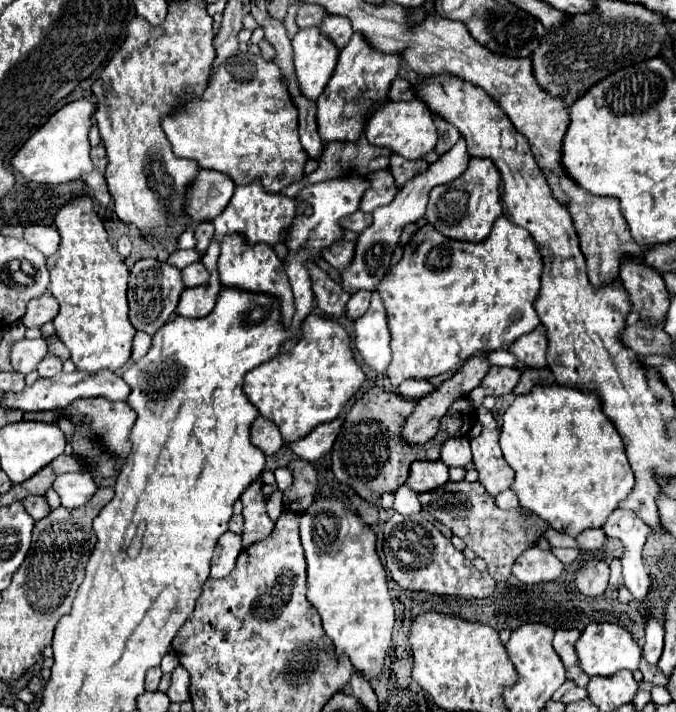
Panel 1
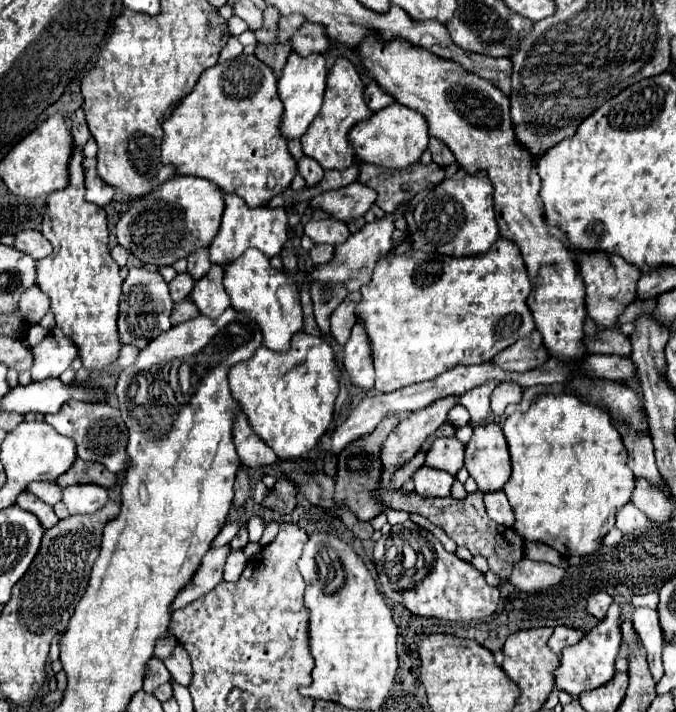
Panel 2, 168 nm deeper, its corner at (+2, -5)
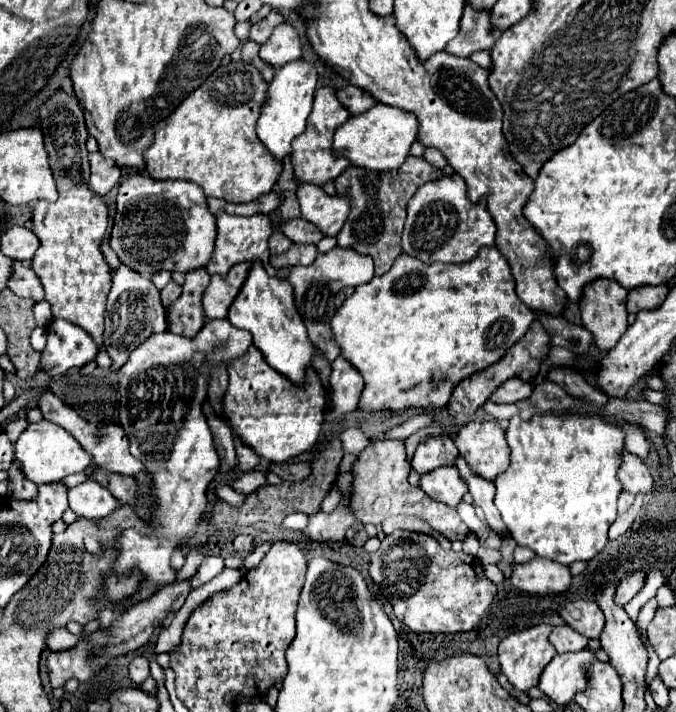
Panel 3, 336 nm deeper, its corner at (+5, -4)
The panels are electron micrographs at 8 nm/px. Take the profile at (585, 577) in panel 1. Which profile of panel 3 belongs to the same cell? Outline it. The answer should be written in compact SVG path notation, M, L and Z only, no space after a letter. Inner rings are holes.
M576 600L564 606L560 616L572 626L576 632L590 640L598 640L604 630L604 614L600 606L592 600Z

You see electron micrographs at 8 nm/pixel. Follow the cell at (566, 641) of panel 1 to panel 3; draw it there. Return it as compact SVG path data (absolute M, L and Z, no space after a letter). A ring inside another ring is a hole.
M556 626L550 634L550 644L556 648L558 654L564 654L564 652L578 652L588 644L588 640L570 626Z

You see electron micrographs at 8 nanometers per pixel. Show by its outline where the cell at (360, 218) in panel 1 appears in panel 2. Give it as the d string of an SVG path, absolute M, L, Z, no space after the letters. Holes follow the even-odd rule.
M321 219L321 221L309 221L305 225L305 235L313 241L313 243L343 243L351 233L347 229L347 225L343 225L341 221L333 221L333 219Z

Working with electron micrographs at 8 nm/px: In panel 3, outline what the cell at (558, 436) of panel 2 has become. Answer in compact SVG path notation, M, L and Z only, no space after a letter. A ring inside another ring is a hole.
M548 412L530 420L512 416L506 440L512 450L510 466L494 480L494 504L512 538L560 564L594 558L604 548L608 528L616 520L616 500L622 492L616 472L624 434L598 416L552 416Z

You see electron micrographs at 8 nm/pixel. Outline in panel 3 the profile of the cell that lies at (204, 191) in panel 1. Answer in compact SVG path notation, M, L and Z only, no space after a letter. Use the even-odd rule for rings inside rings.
M134 174L122 180L118 190L118 212L114 218L110 246L118 254L120 262L140 272L142 276L152 276L158 270L178 270L190 272L208 264L216 240L216 216L208 208L204 190L198 184L184 180L152 180L148 174Z

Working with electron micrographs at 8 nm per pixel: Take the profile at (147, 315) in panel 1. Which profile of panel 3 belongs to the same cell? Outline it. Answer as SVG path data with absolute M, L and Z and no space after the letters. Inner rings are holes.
M120 264L112 278L112 290L108 294L106 304L106 332L104 332L104 348L114 360L112 370L118 370L130 356L130 352L150 338L154 332L166 330L166 310L160 302L160 294L150 278L132 272L132 268Z

